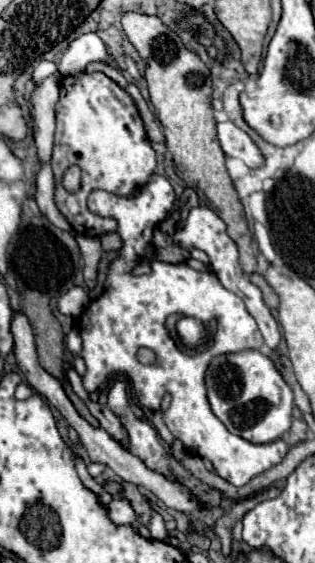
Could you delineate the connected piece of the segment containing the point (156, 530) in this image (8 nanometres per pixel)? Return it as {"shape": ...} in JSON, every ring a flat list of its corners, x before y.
{"shape":[[152,511,151,520,148,525,151,538,163,541,167,537,165,522,160,514]]}

